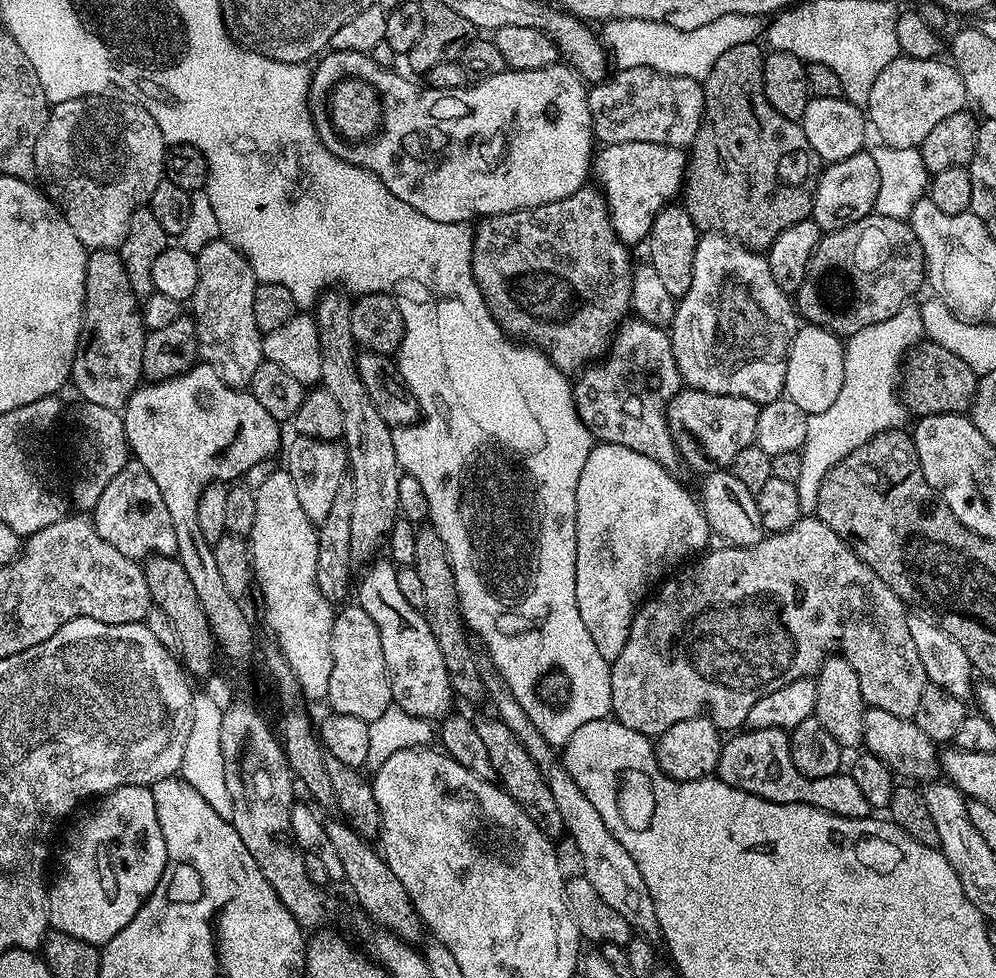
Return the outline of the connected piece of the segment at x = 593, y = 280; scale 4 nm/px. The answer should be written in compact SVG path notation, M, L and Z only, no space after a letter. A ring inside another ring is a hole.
M585 186L580 191L570 194L570 198L562 198L558 202L550 202L537 208L523 208L517 212L483 217L475 225L472 237L472 276L476 280L476 285L482 290L486 306L492 311L498 326L503 332L507 332L509 337L519 338L523 343L539 348L552 364L565 374L575 373L601 359L607 353L617 328L624 323L632 307L634 259L632 260L631 254L628 253L631 252L629 245L612 231L612 219L608 216L603 195L599 191L591 192L590 188Z

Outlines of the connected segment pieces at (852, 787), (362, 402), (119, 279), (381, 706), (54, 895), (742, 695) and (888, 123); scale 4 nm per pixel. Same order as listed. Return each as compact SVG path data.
M783 728L766 730L740 730L729 735L720 745L720 757L715 775L726 786L754 794L763 800L779 804L809 804L824 812L832 812L842 818L863 820L870 809L858 782L847 771L841 770L826 778L806 778L794 766L790 754L789 733Z
M325 290L320 293L314 305L314 319L322 358L320 379L323 387L334 394L342 410L342 443L348 451L350 479L356 498L350 533L351 555L357 561L360 559L368 562L379 553L376 552L379 548L381 551L388 533L398 519L398 482L402 469L394 454L393 429L384 421L382 414L378 414L374 402L370 402L370 394L366 394L366 386L362 386L362 378L356 369L358 345L350 330L352 305L349 293Z
M98 248L88 253L86 262L86 298L84 299L84 313L82 314L82 326L80 327L80 341L76 347L76 357L72 363L72 375L70 377L71 387L76 387L76 392L81 396L84 404L93 404L94 406L106 406L106 410L120 412L128 405L128 400L133 396L142 383L144 371L142 370L142 350L144 349L144 337L146 329L144 326L142 304L134 294L130 286L130 277L126 274L126 266L122 266L122 258L119 251L111 248Z
M348 602L340 609L332 617L332 669L326 704L332 707L329 709L335 714L348 714L350 718L362 718L371 722L381 717L386 708L394 703L386 658L382 658L382 638L378 638L378 626L374 626L370 614L366 614L359 603Z
M151 787L115 788L97 804L100 805L89 816L82 817L73 826L64 844L56 881L51 881L48 890L48 923L55 931L74 934L74 938L82 938L82 942L103 946L110 942L110 938L114 938L114 934L118 934L118 930L127 926L134 914L138 914L138 910L148 901L162 878L168 859Z
M808 514L790 530L765 535L764 539L758 541L753 548L720 547L724 548L718 549L717 552L705 551L699 557L701 560L697 564L689 563L687 565L689 568L681 576L673 575L668 578L673 578L673 580L665 579L659 585L660 593L656 597L653 595L645 599L637 607L636 614L632 617L630 638L626 638L626 646L622 646L622 654L618 654L618 658L610 664L612 669L610 674L611 715L619 724L643 736L658 738L663 732L670 730L670 726L686 718L706 716L720 729L721 733L735 733L745 727L750 714L750 706L754 706L758 698L766 698L766 694L774 694L774 690L782 690L782 686L790 686L790 682L795 680L815 677L820 667L824 665L824 661L829 659L833 651L831 648L835 644L840 647L837 648L839 655L843 656L846 662L850 662L850 666L854 666L858 674L858 682L862 682L862 694L867 707L886 710L886 714L895 716L915 717L918 702L922 699L922 690L930 683L930 677L926 674L926 670L922 670L922 658L918 658L918 649L914 646L914 638L910 636L909 613L904 612L905 601L896 596L894 590L890 590L890 586L886 586L886 582L882 582L882 578L878 578L878 574L874 574L874 570L870 570L866 562L859 560L856 557L856 551L845 540L838 538L838 534L830 530L830 526L823 524L815 515Z
M899 55L878 74L874 90L866 105L871 127L890 148L919 148L920 143L950 114L965 111L969 103L968 91L958 70L947 59L910 58Z

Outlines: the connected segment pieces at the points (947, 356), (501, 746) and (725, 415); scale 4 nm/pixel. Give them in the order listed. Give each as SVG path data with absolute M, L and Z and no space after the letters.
M920 342L909 351L903 365L898 391L904 407L913 417L933 416L943 412L964 414L971 409L976 396L978 374L958 354L950 354L946 346Z
M499 718L492 720L475 721L479 737L486 745L487 753L490 756L491 765L496 771L496 780L501 788L526 810L526 814L534 821L549 838L563 837L565 835L562 814L558 814L558 802L554 802L554 794L550 794L550 786L546 786L544 775L541 774L539 766L526 754L526 750L514 734L510 734L510 728L501 722Z
M697 388L681 390L668 406L668 428L672 431L672 441L676 443L679 459L683 463L685 460L694 471L700 472L699 474L731 469L734 458L738 458L738 450L753 447L760 410L761 405L750 398L699 392Z

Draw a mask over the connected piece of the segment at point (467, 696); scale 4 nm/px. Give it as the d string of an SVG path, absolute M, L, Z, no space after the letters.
M424 526L416 533L416 563L414 565L418 578L422 578L422 587L426 602L422 609L426 622L442 650L442 662L446 662L446 674L450 674L450 686L457 697L476 704L485 699L482 670L476 666L476 658L468 646L466 625L460 615L460 599L456 593L456 583L452 577L452 567L444 544L438 538L436 529Z

